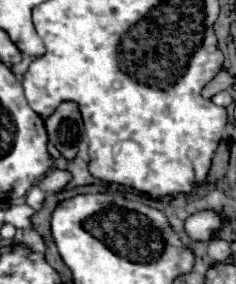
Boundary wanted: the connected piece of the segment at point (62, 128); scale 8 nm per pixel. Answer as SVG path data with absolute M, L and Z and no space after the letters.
M62 102L58 110L46 120L46 130L50 142L60 150L60 154L70 162L78 154L78 142L84 132L82 116L76 102Z

